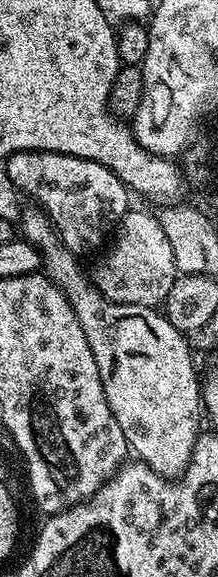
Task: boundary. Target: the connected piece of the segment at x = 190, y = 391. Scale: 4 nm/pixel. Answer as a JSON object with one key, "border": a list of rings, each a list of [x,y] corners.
{"border":[[[25,207],[18,221],[23,239],[33,244],[40,252],[43,275],[53,280],[66,294],[78,322],[82,326],[82,334],[86,334],[86,342],[90,342],[90,350],[94,354],[94,362],[98,362],[98,374],[102,378],[102,386],[106,394],[106,402],[110,402],[110,410],[122,426],[122,434],[126,438],[129,449],[137,452],[143,463],[149,464],[155,472],[176,474],[190,462],[192,451],[196,445],[196,437],[202,425],[196,415],[202,412],[202,380],[196,376],[196,368],[192,365],[193,349],[186,339],[185,333],[178,331],[168,321],[167,315],[155,307],[134,306],[126,302],[107,300],[99,288],[86,273],[80,269],[77,253],[72,252],[60,240],[56,227],[48,213],[39,207]]]}

